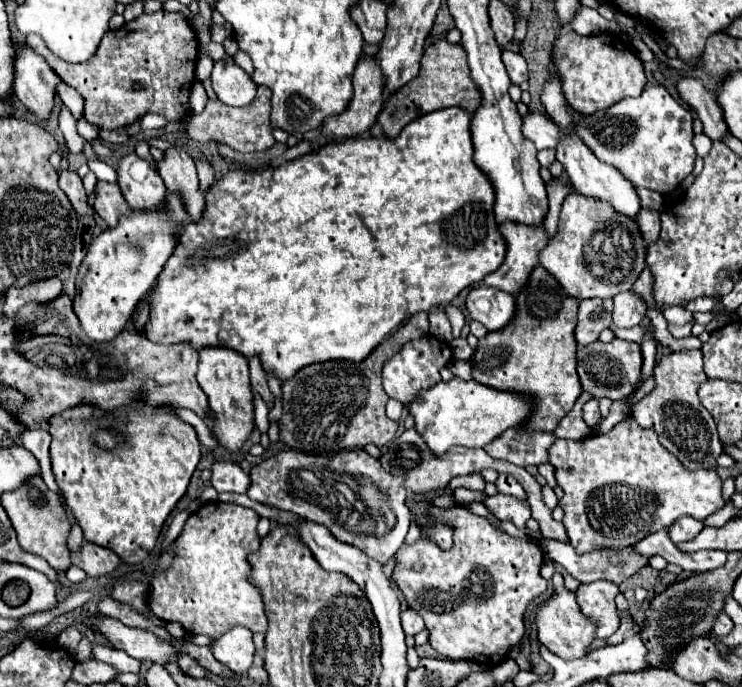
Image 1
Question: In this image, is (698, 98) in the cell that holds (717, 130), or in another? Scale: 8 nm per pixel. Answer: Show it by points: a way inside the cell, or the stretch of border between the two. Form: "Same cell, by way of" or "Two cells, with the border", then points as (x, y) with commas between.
Same cell, by way of (707, 118)

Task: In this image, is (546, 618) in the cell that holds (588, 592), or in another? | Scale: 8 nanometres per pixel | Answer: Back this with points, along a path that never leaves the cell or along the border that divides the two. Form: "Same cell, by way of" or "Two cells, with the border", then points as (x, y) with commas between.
Two cells, with the border (575, 593), (582, 612), (597, 622), (598, 633), (596, 637)

